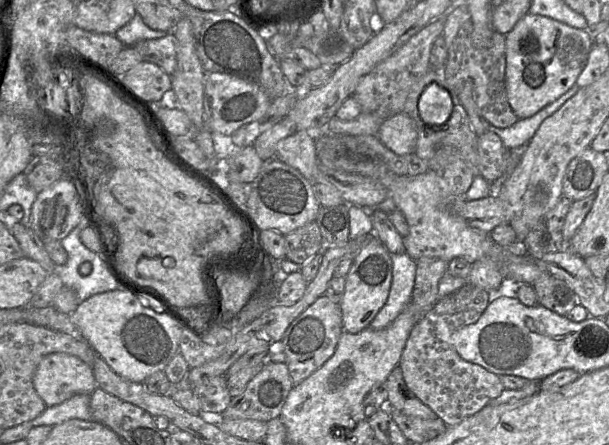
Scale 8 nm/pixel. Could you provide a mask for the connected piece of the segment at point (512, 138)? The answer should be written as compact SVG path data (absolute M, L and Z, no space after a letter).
M575 83L567 92L541 109L535 115L524 119L518 119L517 122L508 128L496 128L490 124L489 131L497 134L508 150L520 151L529 143L541 123L555 113L568 99L573 97L578 90L579 87Z

